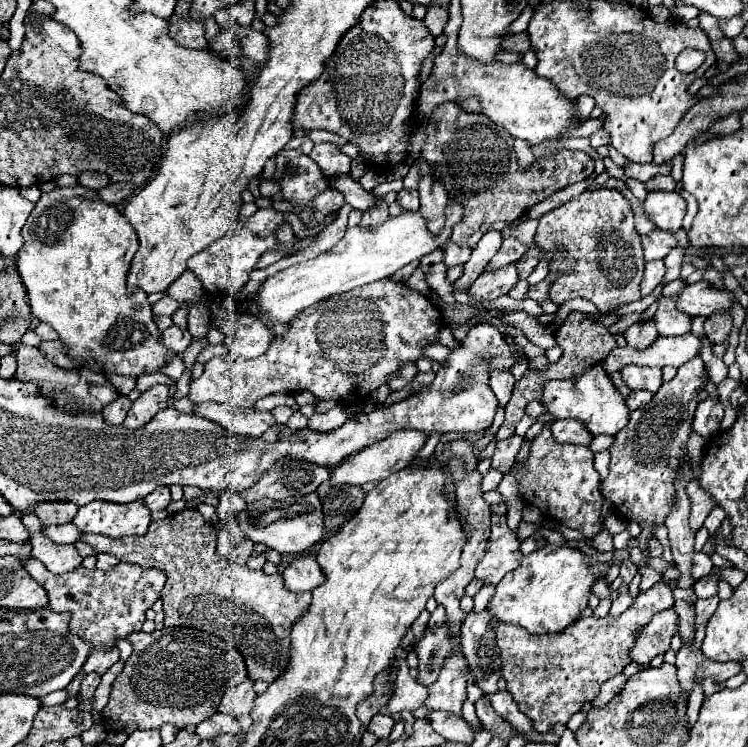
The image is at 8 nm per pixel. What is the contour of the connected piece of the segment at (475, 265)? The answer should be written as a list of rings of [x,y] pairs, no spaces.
[[[489,228],[489,230],[483,234],[483,238],[479,240],[479,244],[473,248],[469,262],[465,264],[465,274],[455,282],[455,286],[457,286],[459,290],[467,290],[467,288],[473,284],[473,280],[475,280],[475,278],[479,276],[479,272],[487,266],[487,262],[493,258],[493,254],[501,248],[501,242],[503,242],[503,236],[501,236],[499,230]]]

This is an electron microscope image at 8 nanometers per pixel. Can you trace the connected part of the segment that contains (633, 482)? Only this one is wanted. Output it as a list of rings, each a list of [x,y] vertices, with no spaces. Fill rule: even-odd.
[[[691,360],[677,370],[671,382],[665,382],[649,402],[649,408],[641,408],[629,414],[629,424],[615,436],[611,444],[609,476],[601,482],[601,492],[609,502],[621,502],[625,518],[639,522],[641,534],[637,538],[639,548],[645,552],[651,534],[651,524],[663,524],[673,504],[673,480],[679,470],[681,456],[687,450],[691,418],[697,408],[697,392],[705,388],[703,360]]]

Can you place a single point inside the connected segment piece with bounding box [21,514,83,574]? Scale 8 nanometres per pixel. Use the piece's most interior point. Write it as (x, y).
(59, 558)

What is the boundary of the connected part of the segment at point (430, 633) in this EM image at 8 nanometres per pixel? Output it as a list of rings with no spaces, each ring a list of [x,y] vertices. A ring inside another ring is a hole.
[[[443,622],[435,628],[427,628],[423,638],[415,644],[415,652],[419,658],[419,684],[429,686],[437,680],[443,662],[453,654],[453,640],[449,634],[449,624]]]

